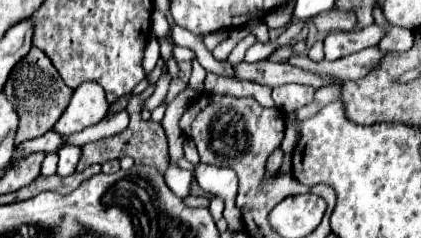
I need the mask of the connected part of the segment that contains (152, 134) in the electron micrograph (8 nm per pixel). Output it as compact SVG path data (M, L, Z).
M149 84L147 89L139 95L131 97L128 103L128 112L130 116L130 125L126 127L126 131L114 135L114 137L108 137L108 139L100 139L100 141L94 141L94 143L86 143L82 145L82 159L78 161L78 167L76 171L84 171L86 167L94 165L94 163L106 163L106 161L112 161L112 159L120 159L120 157L132 157L136 165L154 165L160 173L166 171L168 167L168 141L166 141L166 135L164 135L164 129L160 123L154 123L154 121L142 121L140 117L140 102L143 102L146 98L150 97L154 93L156 85Z

